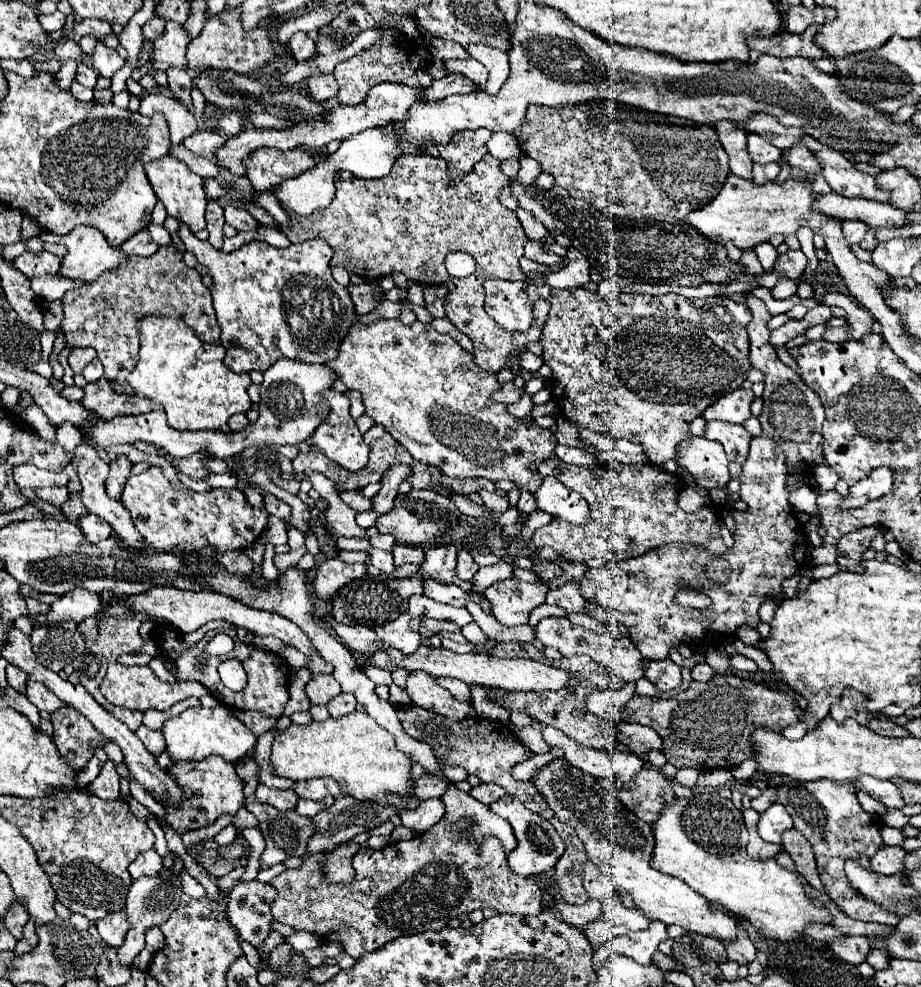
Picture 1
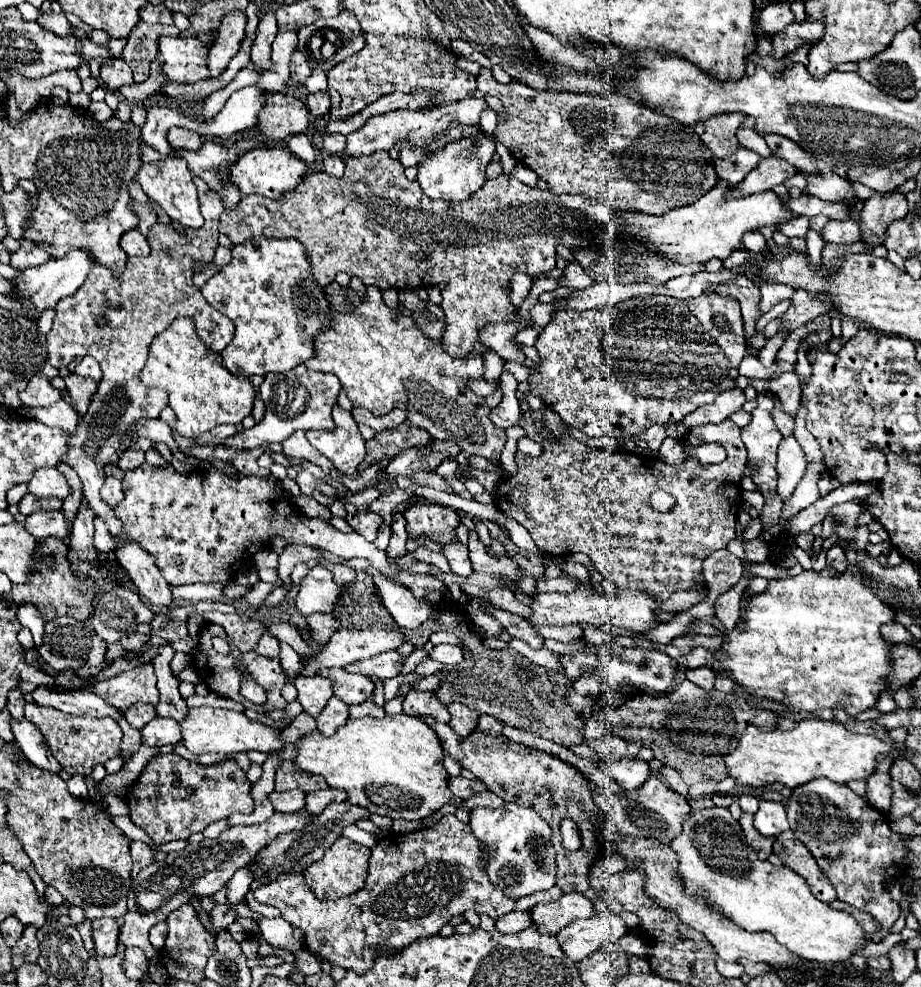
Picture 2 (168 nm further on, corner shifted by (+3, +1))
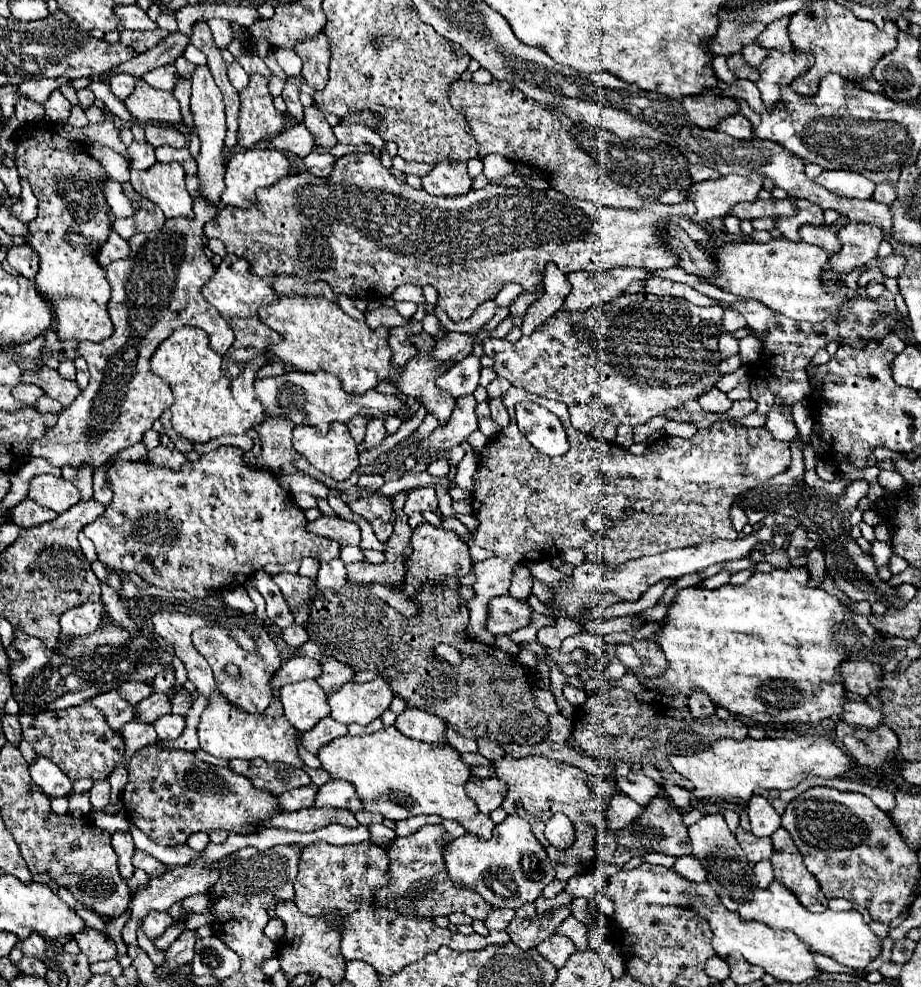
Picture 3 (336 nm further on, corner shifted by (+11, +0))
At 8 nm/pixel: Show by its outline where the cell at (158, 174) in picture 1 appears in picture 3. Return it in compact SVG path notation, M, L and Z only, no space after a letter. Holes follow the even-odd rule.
M154 163L144 171L130 171L138 195L158 205L166 217L192 217L192 197L184 185L186 171L180 163Z

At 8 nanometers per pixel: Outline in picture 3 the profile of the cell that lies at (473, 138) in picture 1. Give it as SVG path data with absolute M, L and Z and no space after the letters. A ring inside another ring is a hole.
M442 161L426 177L422 177L424 191L430 195L464 195L470 191L470 175L466 163Z

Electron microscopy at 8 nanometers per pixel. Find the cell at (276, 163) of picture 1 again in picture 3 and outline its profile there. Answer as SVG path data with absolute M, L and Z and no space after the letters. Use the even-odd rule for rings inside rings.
M256 147L256 149L238 151L238 153L234 153L234 157L226 165L226 175L224 175L226 189L224 189L222 197L220 197L220 201L224 205L236 205L240 209L248 209L256 201L256 189L274 185L278 179L288 175L288 169L290 169L290 163L284 157L284 153L280 153L278 149Z

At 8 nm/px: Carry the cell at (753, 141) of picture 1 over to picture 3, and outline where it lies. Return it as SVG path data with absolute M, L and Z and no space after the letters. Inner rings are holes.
M740 113L726 115L714 125L714 131L722 131L736 139L748 139L750 137L750 121Z

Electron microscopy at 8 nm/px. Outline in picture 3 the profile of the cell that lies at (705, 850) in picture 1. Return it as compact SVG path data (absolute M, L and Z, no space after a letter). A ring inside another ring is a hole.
M720 813L704 815L696 825L692 825L690 841L694 847L694 855L702 859L702 865L708 875L708 883L720 895L720 901L730 911L738 911L742 919L762 921L772 929L790 929L812 951L832 957L840 965L852 967L856 971L864 971L880 955L882 941L872 933L872 929L864 923L862 915L856 909L850 909L850 911L826 909L824 913L810 913L810 911L804 911L796 895L792 895L792 891L788 891L778 881L774 881L768 889L756 887L754 871L748 865L744 851L740 851L736 837L730 833Z

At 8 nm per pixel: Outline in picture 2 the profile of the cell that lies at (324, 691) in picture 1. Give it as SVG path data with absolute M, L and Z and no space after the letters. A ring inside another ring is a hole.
M316 674L316 676L298 676L294 680L294 686L298 690L300 704L314 718L320 714L320 710L332 698L332 682L324 676L320 676L320 674Z

